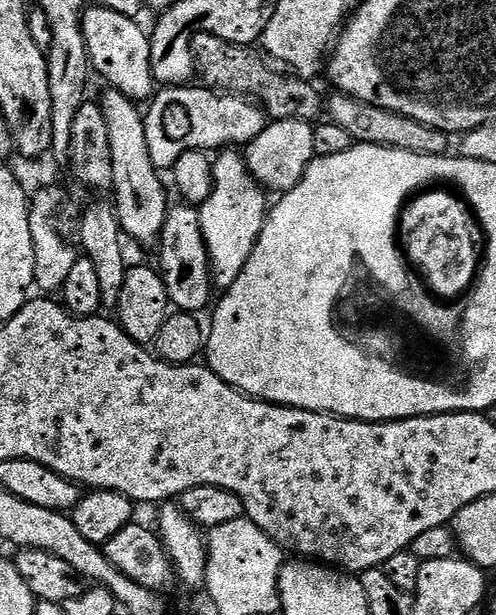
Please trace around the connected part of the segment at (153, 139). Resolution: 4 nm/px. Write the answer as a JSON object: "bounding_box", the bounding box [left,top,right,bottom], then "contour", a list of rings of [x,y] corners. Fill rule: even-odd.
{"bounding_box":[144,84,269,172],"contour":[[[200,84],[160,88],[155,91],[154,97],[147,103],[144,114],[146,148],[150,148],[150,160],[154,164],[154,168],[161,172],[168,172],[171,171],[174,164],[178,164],[178,156],[182,156],[182,152],[191,150],[220,152],[225,148],[247,147],[248,143],[263,132],[269,121],[268,115],[255,101],[238,94],[217,92]]]}

